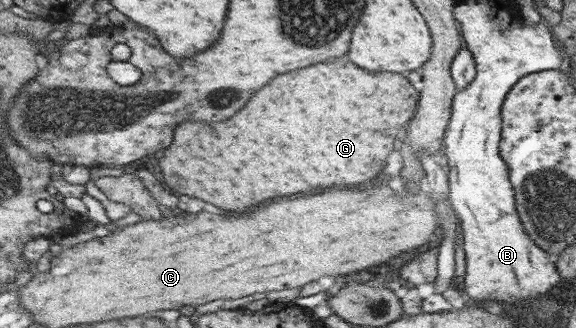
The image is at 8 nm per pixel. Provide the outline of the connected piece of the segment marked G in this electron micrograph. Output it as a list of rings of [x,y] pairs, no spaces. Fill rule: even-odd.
[[[329,59],[301,71],[279,75],[269,87],[255,93],[233,119],[217,125],[199,125],[199,121],[183,123],[174,131],[173,145],[159,154],[159,166],[172,193],[199,198],[210,206],[217,205],[217,209],[231,211],[245,211],[267,199],[291,193],[319,193],[343,185],[357,187],[375,179],[385,169],[401,123],[410,124],[419,105],[419,92],[406,76],[371,72],[349,59]]]

